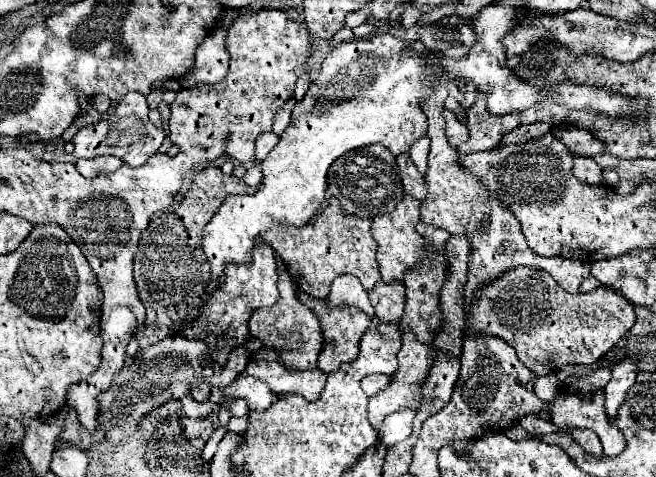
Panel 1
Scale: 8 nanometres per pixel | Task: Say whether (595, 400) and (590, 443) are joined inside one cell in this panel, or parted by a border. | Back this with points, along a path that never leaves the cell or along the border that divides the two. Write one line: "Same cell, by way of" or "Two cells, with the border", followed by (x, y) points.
Two cells, with the border (567, 432), (568, 429), (573, 429), (576, 427), (592, 430), (600, 438), (603, 447), (603, 455)

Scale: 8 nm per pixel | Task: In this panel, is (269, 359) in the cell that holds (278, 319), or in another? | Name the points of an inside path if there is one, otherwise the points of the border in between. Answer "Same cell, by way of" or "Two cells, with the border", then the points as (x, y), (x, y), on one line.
Two cells, with the border (263, 346), (273, 347), (279, 352), (281, 358), (284, 359), (284, 363), (295, 370), (308, 370), (310, 367), (317, 365)

